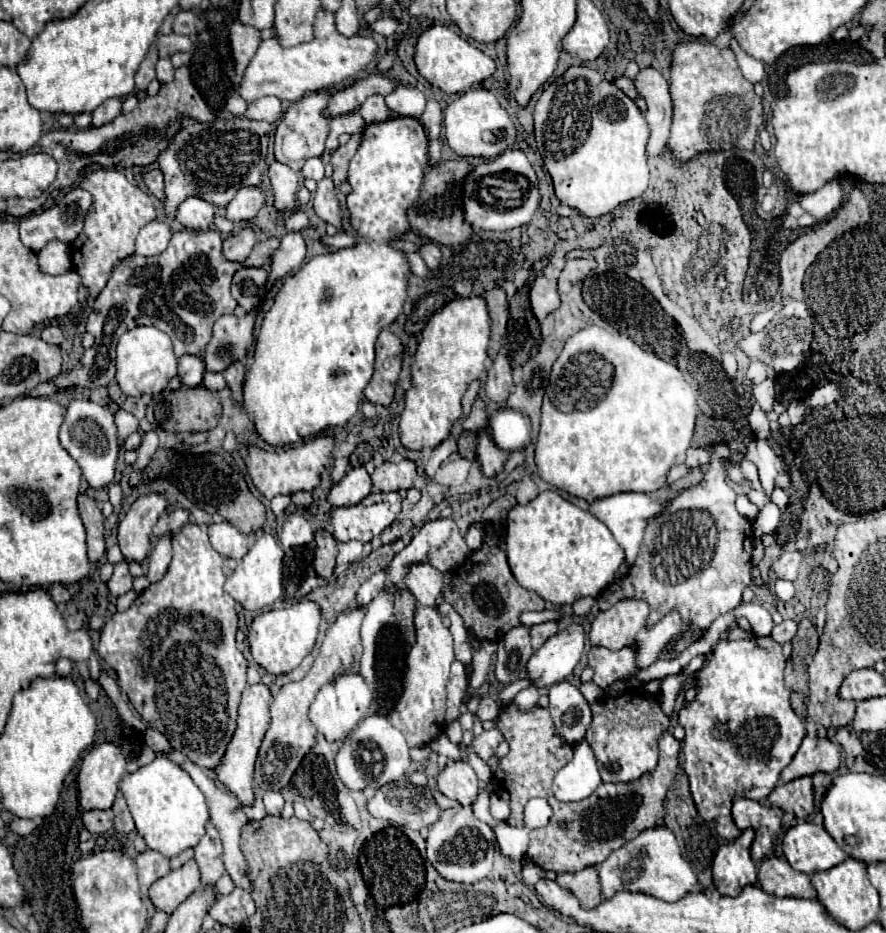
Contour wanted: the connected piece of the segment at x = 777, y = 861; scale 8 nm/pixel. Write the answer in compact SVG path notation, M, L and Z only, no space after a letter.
M777 856L765 858L763 864L759 866L759 884L765 892L775 896L793 896L793 898L817 896L809 876L793 870L785 858Z

